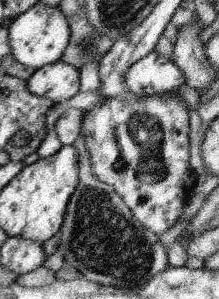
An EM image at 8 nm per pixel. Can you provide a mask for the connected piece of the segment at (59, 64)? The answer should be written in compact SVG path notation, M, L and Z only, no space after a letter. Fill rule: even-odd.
M58 59L34 70L25 83L32 95L46 97L55 104L79 91L79 70Z

